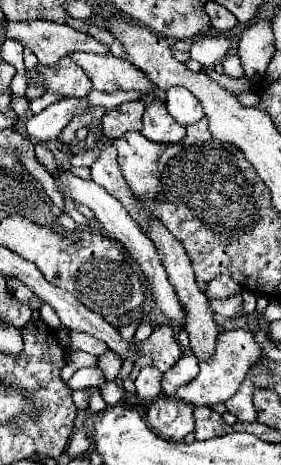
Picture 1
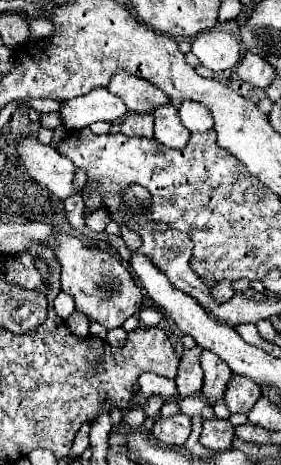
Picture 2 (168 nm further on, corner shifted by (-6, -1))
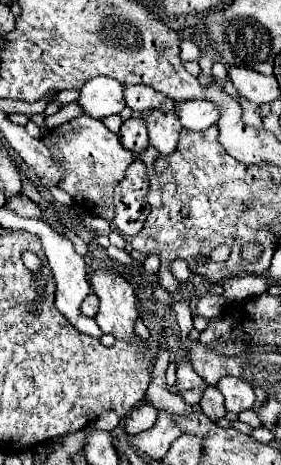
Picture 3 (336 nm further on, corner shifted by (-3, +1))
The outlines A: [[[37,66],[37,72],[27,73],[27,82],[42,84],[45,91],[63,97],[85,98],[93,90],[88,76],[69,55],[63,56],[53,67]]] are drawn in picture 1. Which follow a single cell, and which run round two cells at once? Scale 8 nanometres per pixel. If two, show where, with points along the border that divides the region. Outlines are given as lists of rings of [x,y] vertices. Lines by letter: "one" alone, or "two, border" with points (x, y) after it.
A: one

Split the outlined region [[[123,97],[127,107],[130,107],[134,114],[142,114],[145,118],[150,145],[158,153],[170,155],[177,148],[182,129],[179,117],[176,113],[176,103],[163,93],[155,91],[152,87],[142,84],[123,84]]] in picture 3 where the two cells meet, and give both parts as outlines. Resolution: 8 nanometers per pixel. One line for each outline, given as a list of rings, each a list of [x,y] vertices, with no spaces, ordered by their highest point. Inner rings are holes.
[[[123,84],[123,97],[127,107],[130,107],[134,114],[144,114],[150,112],[152,109],[163,109],[163,111],[176,110],[176,103],[172,101],[163,93],[155,91],[152,87],[142,84]]]
[[[152,109],[143,114],[147,129],[150,145],[158,153],[170,155],[177,148],[182,129],[176,110],[163,111],[163,109]]]

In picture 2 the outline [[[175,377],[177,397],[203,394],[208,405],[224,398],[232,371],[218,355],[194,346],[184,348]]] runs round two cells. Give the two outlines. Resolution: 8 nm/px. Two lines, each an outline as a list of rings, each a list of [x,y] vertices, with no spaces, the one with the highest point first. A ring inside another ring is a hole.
[[[199,346],[184,348],[175,377],[178,398],[201,394],[203,369],[201,367],[200,356],[202,351],[203,348]]]
[[[203,349],[200,356],[203,369],[203,386],[201,394],[207,398],[208,405],[214,405],[224,398],[228,383],[232,378],[232,371],[218,355]]]

